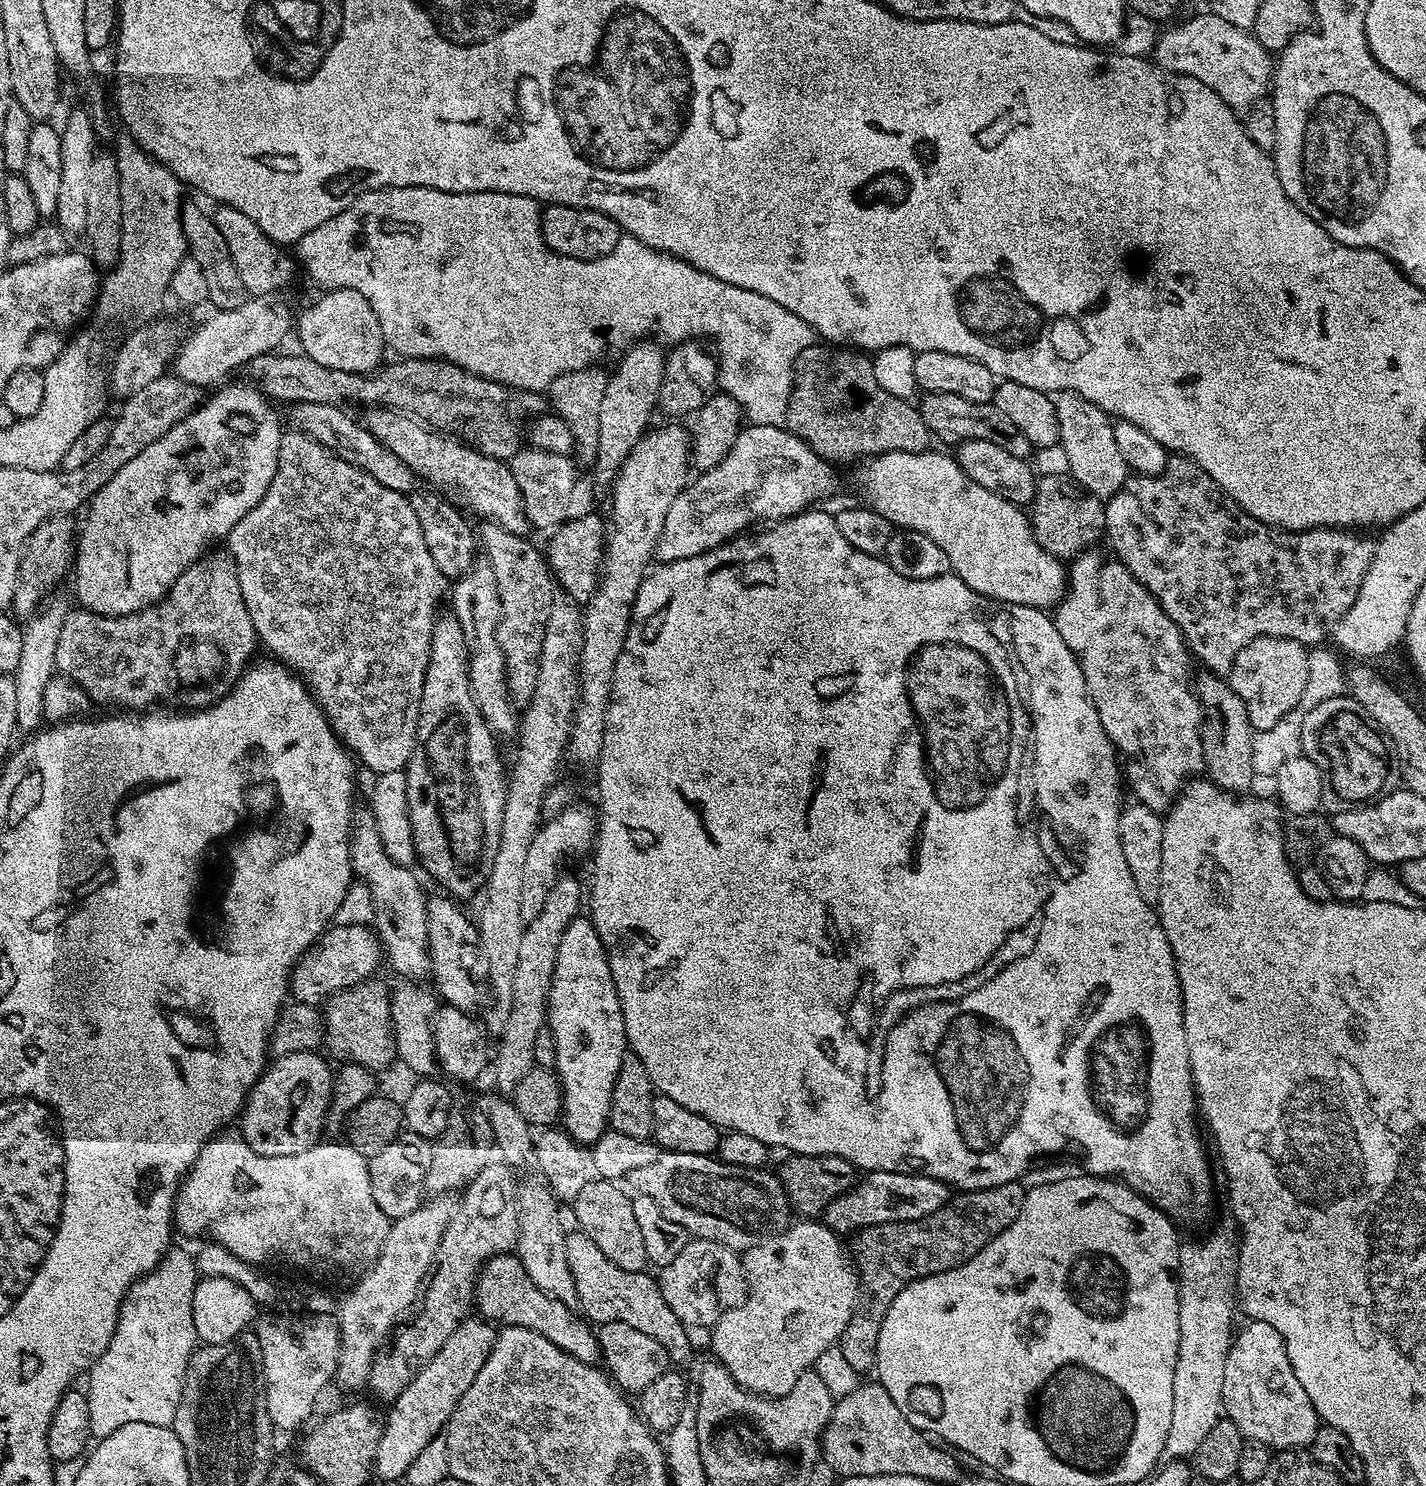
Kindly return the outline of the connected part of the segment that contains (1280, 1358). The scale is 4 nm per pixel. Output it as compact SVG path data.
M1248 1320L1245 1328L1235 1333L1232 1345L1226 1358L1226 1374L1222 1374L1222 1412L1227 1419L1238 1426L1245 1441L1264 1444L1273 1450L1304 1450L1309 1447L1314 1434L1322 1427L1320 1415L1310 1402L1310 1394L1302 1390L1302 1382L1290 1366L1282 1334L1270 1326L1270 1322Z

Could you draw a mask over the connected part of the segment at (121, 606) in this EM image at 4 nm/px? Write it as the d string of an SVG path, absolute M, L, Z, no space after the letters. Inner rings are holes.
M230 383L217 387L212 393L217 392L209 400L207 397L200 407L195 408L186 418L182 418L182 422L178 422L178 426L174 426L166 434L162 434L162 438L158 438L158 442L150 442L150 446L146 446L146 450L142 450L142 454L134 454L134 458L130 458L130 462L126 462L126 466L122 466L122 470L118 470L118 474L114 474L114 478L110 478L110 482L106 482L106 486L102 486L102 490L98 490L98 494L92 497L86 508L88 517L84 520L84 533L81 536L79 533L78 547L74 552L76 596L84 603L81 605L87 611L97 612L103 616L125 616L163 600L173 582L194 561L200 559L213 546L219 545L216 544L219 540L221 543L227 538L234 530L234 526L238 526L238 522L242 522L242 518L246 518L246 514L250 514L250 510L254 510L254 506L258 506L258 502L262 502L266 490L270 490L270 482L274 482L274 474L278 470L278 450L282 435L280 420L276 417L275 410L272 409L273 401L265 396L255 383Z

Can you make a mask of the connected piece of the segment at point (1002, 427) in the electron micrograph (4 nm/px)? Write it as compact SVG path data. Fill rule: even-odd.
M933 392L921 395L918 400L920 417L926 422L929 432L937 441L955 446L971 440L985 440L986 442L998 442L1002 450L1014 458L1028 460L1033 455L1034 449L1030 438L1022 435L1022 430L1010 422L992 403L970 402L966 398L958 398L958 394L934 394Z

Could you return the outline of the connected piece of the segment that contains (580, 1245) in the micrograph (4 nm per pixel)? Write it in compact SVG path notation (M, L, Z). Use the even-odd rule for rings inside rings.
M572 1230L565 1235L566 1262L570 1262L570 1274L574 1274L574 1290L579 1311L593 1325L606 1322L626 1322L626 1326L634 1326L634 1330L642 1330L642 1334L650 1334L668 1352L669 1361L673 1365L684 1364L692 1356L692 1340L689 1329L666 1306L666 1298L662 1298L659 1279L655 1275L648 1276L647 1271L631 1272L622 1270L622 1266L614 1266L594 1242L579 1230Z

